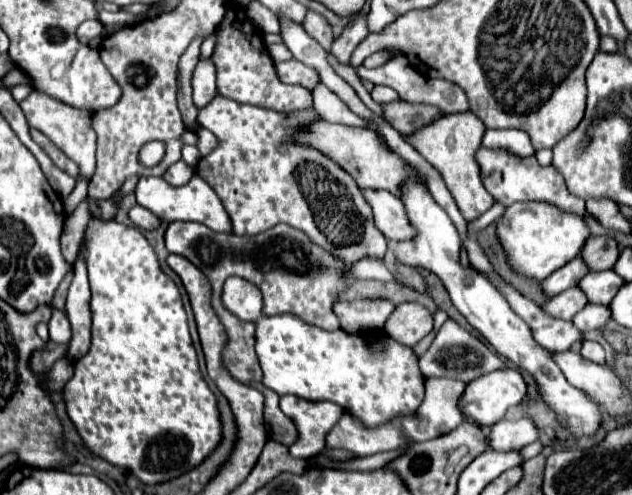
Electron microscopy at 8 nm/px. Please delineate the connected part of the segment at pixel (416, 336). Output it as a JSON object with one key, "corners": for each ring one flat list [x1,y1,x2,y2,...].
{"corners":[[410,302,394,308,386,320,384,332,400,344,416,346,433,328,434,319,430,312,424,306]]}

